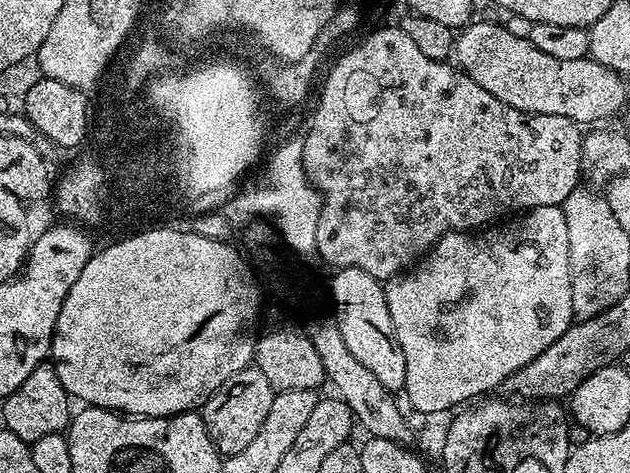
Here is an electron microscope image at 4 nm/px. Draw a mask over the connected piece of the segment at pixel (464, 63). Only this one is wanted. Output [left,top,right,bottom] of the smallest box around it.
[446,17,605,121]

